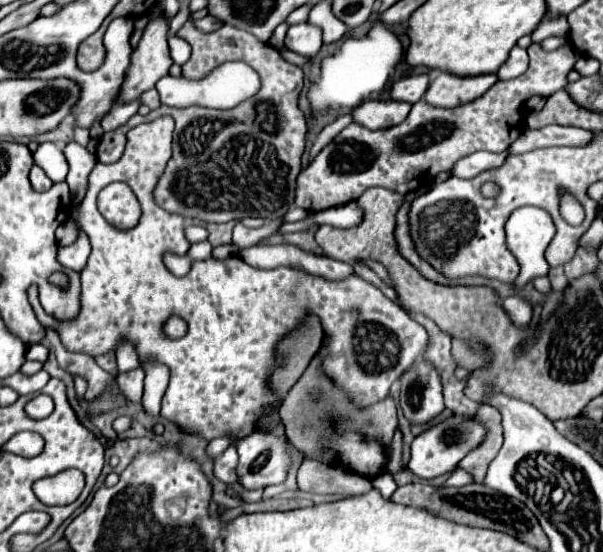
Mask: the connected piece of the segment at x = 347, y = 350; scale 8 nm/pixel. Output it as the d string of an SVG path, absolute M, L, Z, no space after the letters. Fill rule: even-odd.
M161 116L161 118L153 120L153 122L139 124L139 126L131 128L131 130L127 132L127 150L125 150L125 154L123 154L121 160L117 160L117 162L113 162L113 164L103 164L103 162L97 162L97 164L95 164L93 174L89 174L87 194L85 194L85 198L83 198L83 202L81 202L81 206L79 206L79 220L81 220L81 226L83 226L83 230L87 232L87 236L91 236L91 248L93 248L93 250L91 250L91 256L89 256L89 262L87 262L87 266L85 266L83 272L81 272L81 310L79 310L79 314L77 314L73 320L59 320L59 318L55 318L55 316L51 316L51 314L47 314L47 312L43 310L43 306L41 306L41 302L39 302L39 290L37 290L37 286L31 286L31 288L29 288L29 302L31 302L31 306L33 306L35 314L37 314L37 320L39 320L45 328L55 330L55 332L59 334L59 338L61 338L61 344L63 344L65 350L69 350L69 352L87 354L87 356L91 356L91 358L97 358L97 356L105 356L105 354L115 354L121 344L131 344L131 346L135 348L135 352L137 352L141 364L145 364L145 362L165 364L165 366L171 370L171 380L169 380L169 386L167 386L167 390L165 390L165 394L163 394L163 400L161 400L161 416L167 418L169 422L173 422L181 434L195 434L195 436L199 436L199 438L203 438L203 440L213 440L213 438L219 438L219 436L233 436L233 438L241 440L241 438L245 438L245 436L249 436L249 434L253 434L253 432L257 430L257 420L259 420L267 410L277 408L277 406L281 404L281 400L279 400L279 398L275 396L275 392L271 390L271 372L275 370L275 366L277 366L277 362L279 362L279 358L281 358L277 346L279 346L279 342L281 342L283 338L287 338L291 332L299 330L309 314L319 316L321 330L323 330L323 334L325 334L325 338L327 338L325 346L323 346L321 352L319 352L323 374L325 374L327 378L331 378L331 380L335 382L335 386L339 386L341 390L345 390L347 396L351 398L351 402L353 402L357 408L367 408L367 406L371 406L371 404L375 404L375 402L385 400L385 398L389 396L391 384L397 382L397 378L401 378L401 374L403 374L405 370L409 370L409 366L413 366L413 362L419 362L419 360L423 358L423 354L425 354L425 350L427 350L427 346L429 346L429 342L431 342L431 336L429 336L429 332L427 332L419 322L415 322L407 312L403 312L393 300L389 300L389 298L387 298L377 286L373 286L371 282L359 278L357 274L351 274L351 276L347 276L345 280L325 280L325 278L319 278L319 276L315 276L315 274L309 274L309 272L305 272L305 270L301 270L301 268L291 268L291 266L279 266L279 268L275 268L275 270L259 270L259 268L249 266L249 264L247 264L243 258L239 258L239 256L229 256L229 258L225 258L225 260L209 258L209 260L193 262L191 272L189 272L187 276L181 276L181 278L173 276L173 274L167 270L167 266L165 266L165 262L163 262L163 256L165 256L167 252L175 252L175 254L181 256L181 254L185 254L185 252L189 250L189 246L191 246L191 244L185 240L185 236L183 236L185 220L183 220L181 216L177 216L177 214L167 214L165 210L161 210L161 208L155 204L153 194L151 194L153 188L155 188L155 182L157 182L159 174L165 170L165 164L167 164L167 160L171 158L171 136L173 136L173 118L171 118L171 116ZM111 182L125 182L125 184L129 184L131 190L135 192L139 204L141 204L143 216L141 216L139 224L137 224L133 230L129 230L129 232L121 232L121 230L115 230L113 226L109 226L109 224L105 222L105 218L99 214L99 210L97 210L97 194L99 194L107 184L111 184ZM171 316L179 316L179 318L183 318L183 320L187 322L187 334L185 334L185 336L181 336L181 338L169 338L169 336L165 334L163 324L165 324Z

